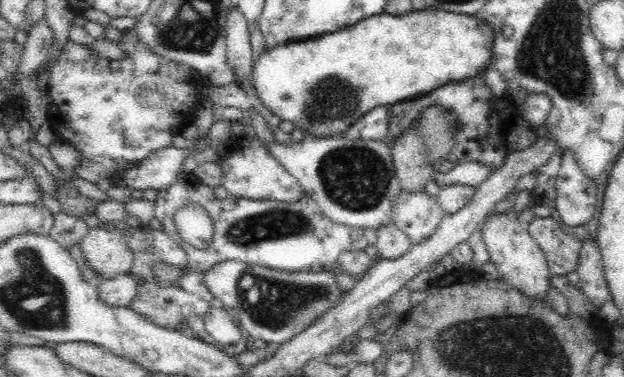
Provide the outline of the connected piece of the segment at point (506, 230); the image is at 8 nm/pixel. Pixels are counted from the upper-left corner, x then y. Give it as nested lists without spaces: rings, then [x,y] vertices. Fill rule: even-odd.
[[[491,212],[480,224],[484,244],[490,257],[490,264],[497,266],[501,278],[511,287],[520,290],[525,297],[546,300],[547,288],[551,288],[549,268],[544,253],[539,249],[536,241],[529,235],[527,224],[517,215]]]

